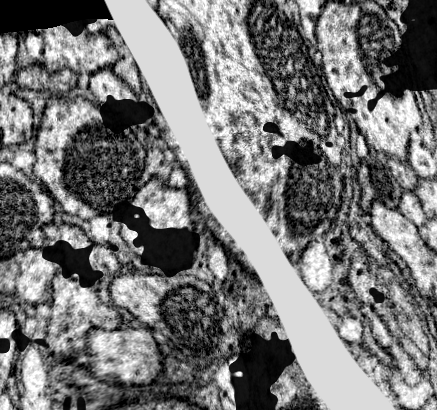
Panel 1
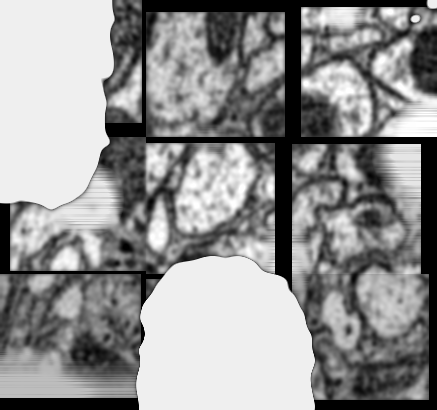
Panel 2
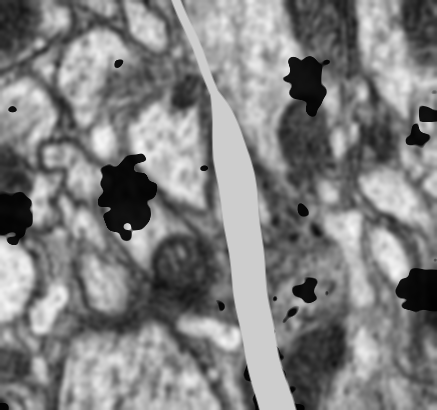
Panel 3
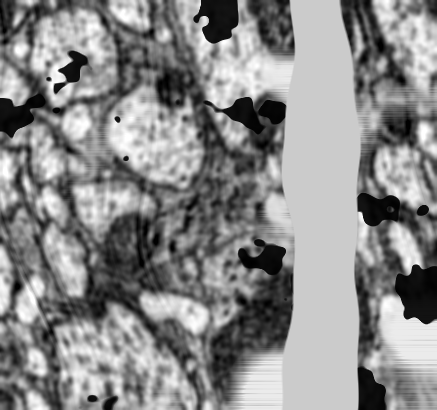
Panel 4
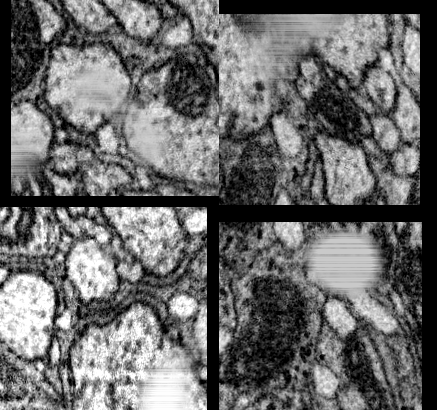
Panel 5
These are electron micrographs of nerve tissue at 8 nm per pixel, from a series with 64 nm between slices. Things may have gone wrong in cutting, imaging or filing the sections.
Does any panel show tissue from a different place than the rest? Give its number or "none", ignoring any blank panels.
none

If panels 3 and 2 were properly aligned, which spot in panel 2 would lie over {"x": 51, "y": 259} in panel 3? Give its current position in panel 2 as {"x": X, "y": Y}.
{"x": 338, "y": 274}

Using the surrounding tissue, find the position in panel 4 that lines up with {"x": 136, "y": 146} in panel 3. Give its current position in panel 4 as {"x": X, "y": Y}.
{"x": 121, "y": 145}

